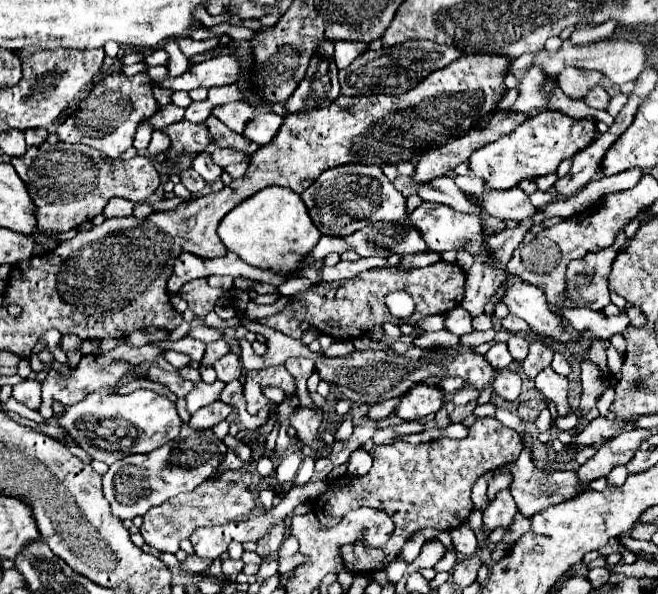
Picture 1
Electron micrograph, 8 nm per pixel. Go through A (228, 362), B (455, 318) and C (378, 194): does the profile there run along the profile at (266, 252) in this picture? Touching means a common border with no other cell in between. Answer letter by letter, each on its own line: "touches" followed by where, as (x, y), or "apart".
A: apart
B: apart
C: touches (309, 215)

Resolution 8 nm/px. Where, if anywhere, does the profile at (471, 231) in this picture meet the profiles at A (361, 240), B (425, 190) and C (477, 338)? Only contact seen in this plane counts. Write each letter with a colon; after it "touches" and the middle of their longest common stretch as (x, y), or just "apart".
A: touches (419, 233)
B: touches (452, 208)
C: apart

